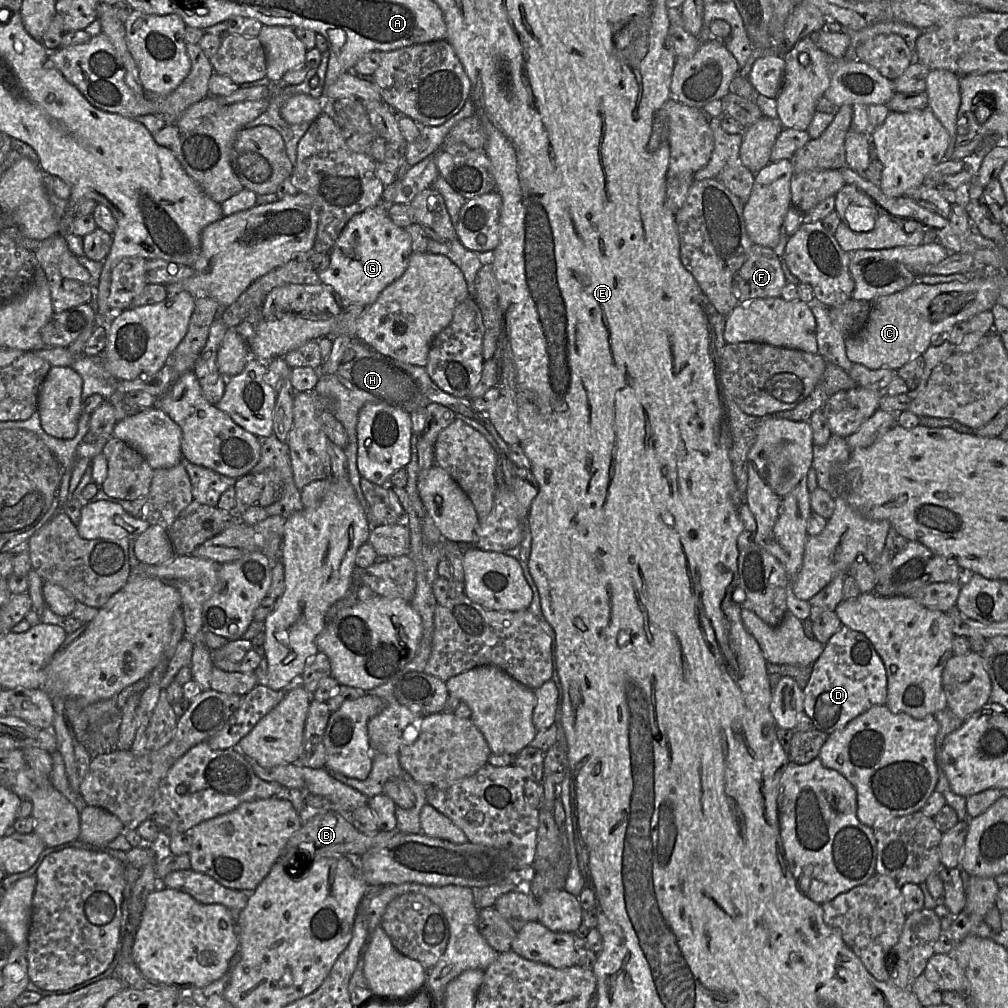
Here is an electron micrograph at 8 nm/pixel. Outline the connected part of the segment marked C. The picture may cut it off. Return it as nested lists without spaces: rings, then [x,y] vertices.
[[[971,277],[966,282],[952,281],[934,285],[915,282],[896,293],[881,296],[871,302],[871,310],[864,327],[855,335],[846,337],[845,347],[849,360],[871,370],[899,370],[902,366],[923,355],[931,346],[931,338],[947,334],[959,322],[967,322],[976,314],[991,310],[999,295],[997,284],[990,278]]]

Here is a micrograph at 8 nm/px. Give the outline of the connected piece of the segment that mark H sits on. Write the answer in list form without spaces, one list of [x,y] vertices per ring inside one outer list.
[[[354,338],[351,340],[350,347],[355,350],[355,358],[341,364],[334,374],[320,374],[314,390],[324,397],[333,398],[335,401],[333,414],[342,423],[347,433],[344,453],[348,462],[348,479],[365,514],[367,514],[369,504],[360,486],[361,476],[357,466],[357,422],[361,408],[367,403],[378,403],[403,409],[410,414],[417,409],[426,408],[431,401],[423,395],[415,379],[406,370],[395,364],[397,360],[380,354],[365,342],[354,341]]]

